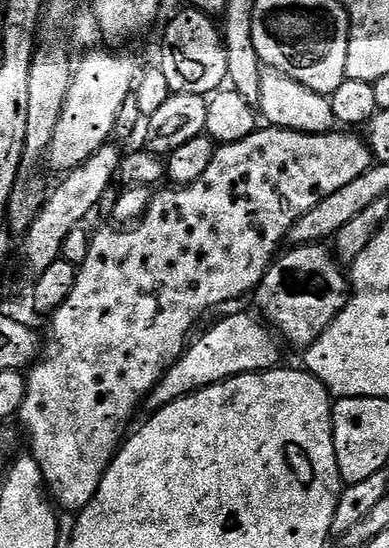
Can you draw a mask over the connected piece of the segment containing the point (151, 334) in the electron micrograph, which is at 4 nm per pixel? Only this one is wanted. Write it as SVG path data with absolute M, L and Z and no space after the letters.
M256 128L255 132L237 143L219 145L213 155L213 163L209 163L209 167L205 167L201 179L182 187L160 188L158 190L160 193L156 192L152 196L145 216L139 218L130 227L119 227L119 230L99 229L95 235L93 233L88 247L88 257L83 265L78 266L75 274L75 286L69 299L65 299L65 303L61 303L61 307L50 314L51 337L55 342L48 349L46 346L41 359L30 366L29 372L26 374L25 403L19 408L18 415L18 420L23 421L28 435L31 436L30 456L34 457L37 467L41 467L46 492L50 494L54 504L60 510L62 510L61 508L68 509L71 515L78 514L79 510L85 508L93 499L93 495L97 495L97 487L101 487L101 479L105 475L105 471L111 466L112 459L125 440L125 434L128 432L127 424L130 423L131 416L138 411L139 405L141 409L141 406L157 387L157 383L167 374L168 369L175 366L179 362L179 357L186 352L189 338L196 332L195 324L202 319L203 313L225 304L226 301L235 301L238 297L245 296L247 292L248 296L252 291L258 289L267 269L280 252L279 244L284 244L287 241L287 233L293 227L293 223L297 223L297 219L301 219L301 215L305 215L305 211L313 211L313 207L317 207L317 203L321 203L321 199L329 199L329 195L333 195L333 191L341 191L341 187L353 183L353 179L361 179L361 175L365 175L365 171L371 169L373 158L370 147L367 146L366 140L362 136L354 137L351 133L354 132L332 131L313 137L309 133L298 133L288 129Z

